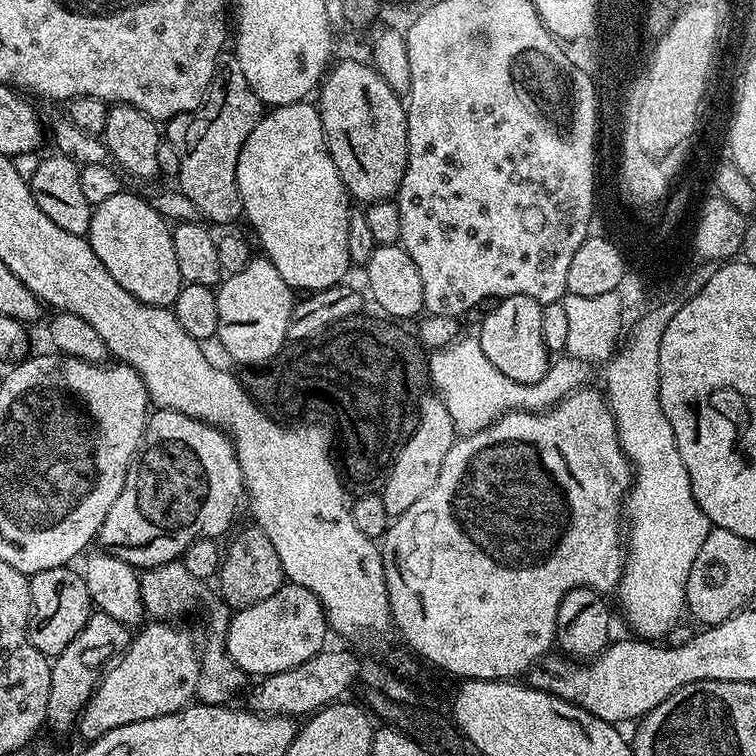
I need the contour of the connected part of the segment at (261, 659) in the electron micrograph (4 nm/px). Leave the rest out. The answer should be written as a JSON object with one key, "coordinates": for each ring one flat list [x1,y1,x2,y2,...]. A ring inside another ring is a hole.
{"coordinates":[[285,582,266,602,241,608,229,619,224,648,229,658,249,677,273,676,282,670,302,666,310,658,325,651,324,639,330,636,324,607,310,590]]}

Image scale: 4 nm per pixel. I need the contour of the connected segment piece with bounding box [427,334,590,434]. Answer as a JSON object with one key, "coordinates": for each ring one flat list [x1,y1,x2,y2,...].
{"coordinates":[[461,335,459,338,452,340,451,343,443,348,437,348,427,357,428,376,437,384,439,395,444,401,446,410,450,410,450,418,454,422,457,433,467,434,477,432,486,426,490,426,494,421,507,414,507,412,539,412,543,409,550,408,560,400,564,400,571,392,577,388,583,388,589,383,588,371,589,365,579,356,570,356,560,354,549,363,548,372,538,382,533,384,523,384,514,382,514,378,506,378,486,354,482,354,482,346,475,335]]}

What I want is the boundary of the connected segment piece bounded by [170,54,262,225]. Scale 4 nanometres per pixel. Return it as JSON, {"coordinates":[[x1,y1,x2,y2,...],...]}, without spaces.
{"coordinates":[[232,54,221,55,220,61,216,63,216,75,212,77,207,99,224,101,217,108,211,102,205,103,198,114,177,116,170,124,170,128,176,132,188,127,192,128,194,135,200,136,189,146,188,152,186,148,181,155,178,191,186,194,194,206,198,206,205,221,213,225,232,224,236,219,241,219,244,210,236,181,238,154,246,138,250,138,250,130,258,126,262,105,258,94,250,90,250,82,246,82,246,74,242,74,235,55]]}

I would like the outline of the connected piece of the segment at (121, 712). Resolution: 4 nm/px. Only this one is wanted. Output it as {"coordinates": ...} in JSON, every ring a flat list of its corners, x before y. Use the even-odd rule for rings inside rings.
{"coordinates":[[145,623,139,629,141,632,131,637,119,659,103,673,95,692,78,717,78,729,85,736,85,741,102,738,110,730,130,722,180,712,196,700,200,673,198,640,196,644,190,629,179,628,172,623]]}

